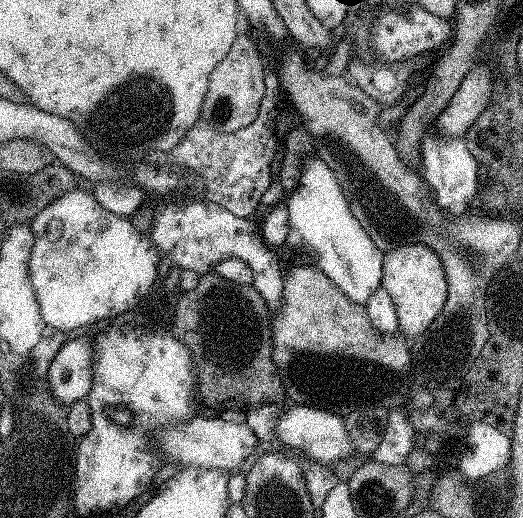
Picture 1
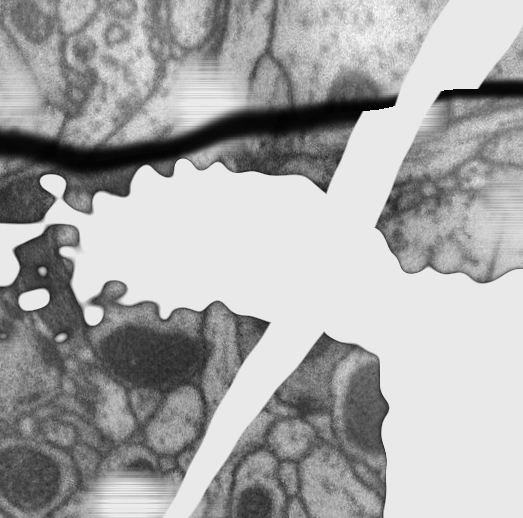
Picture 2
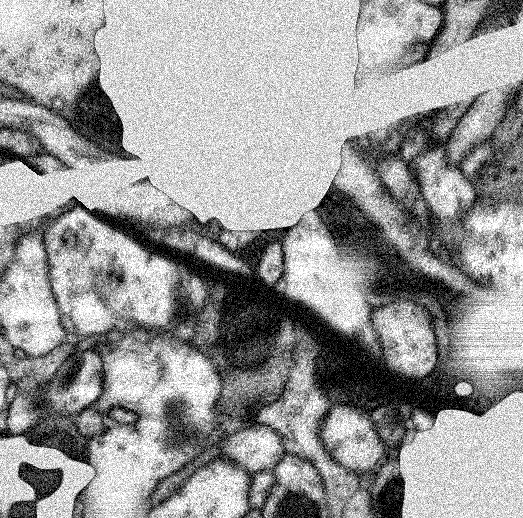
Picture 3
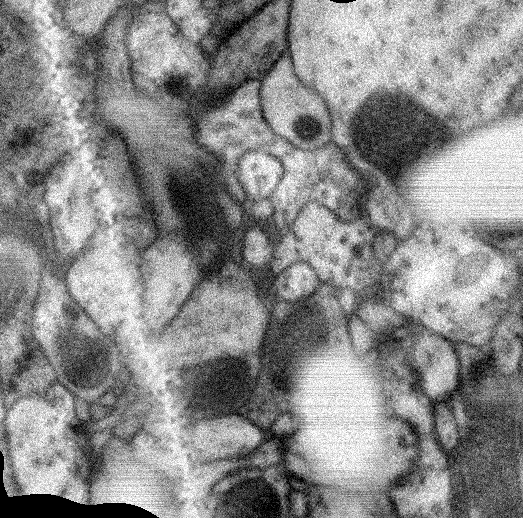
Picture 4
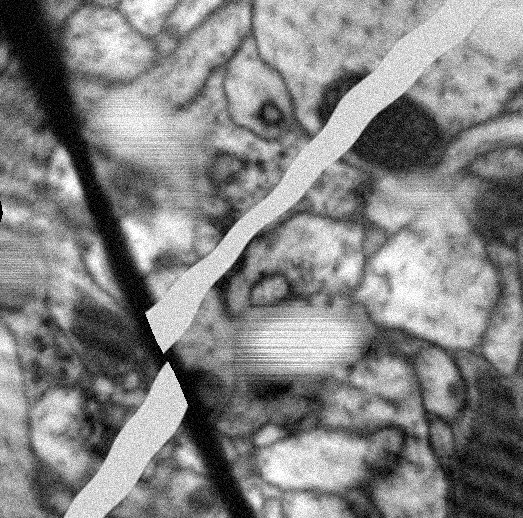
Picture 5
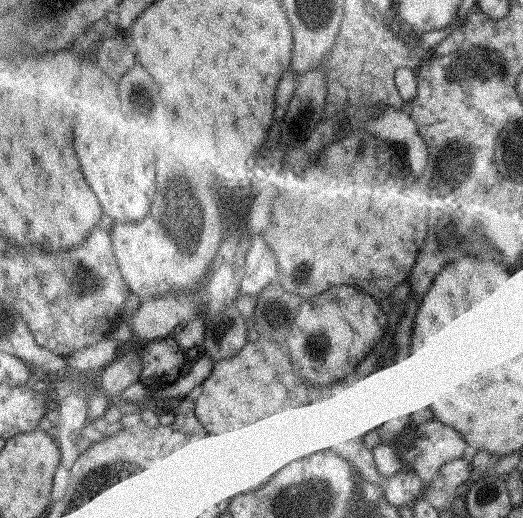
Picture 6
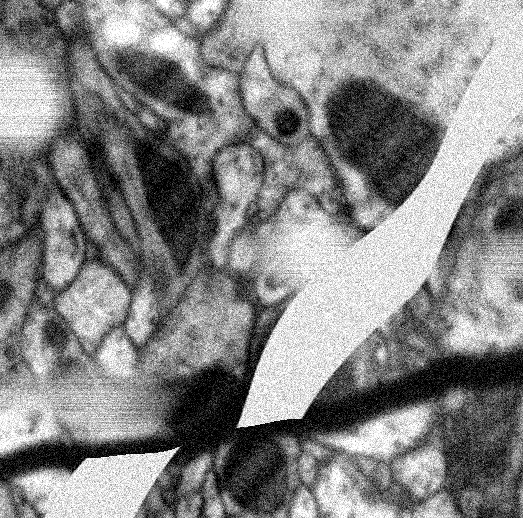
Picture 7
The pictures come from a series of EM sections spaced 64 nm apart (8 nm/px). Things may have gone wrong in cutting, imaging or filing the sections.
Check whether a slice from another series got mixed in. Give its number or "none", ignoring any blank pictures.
6

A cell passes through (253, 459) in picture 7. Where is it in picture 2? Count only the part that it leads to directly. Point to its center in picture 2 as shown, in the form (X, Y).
(258, 506)

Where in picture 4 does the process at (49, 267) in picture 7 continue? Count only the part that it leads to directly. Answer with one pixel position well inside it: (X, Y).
(71, 220)

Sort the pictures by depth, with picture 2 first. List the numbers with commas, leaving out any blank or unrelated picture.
2, 3, 1, 5, 4, 7

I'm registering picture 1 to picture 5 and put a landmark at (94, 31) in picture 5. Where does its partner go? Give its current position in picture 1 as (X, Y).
(369, 29)

